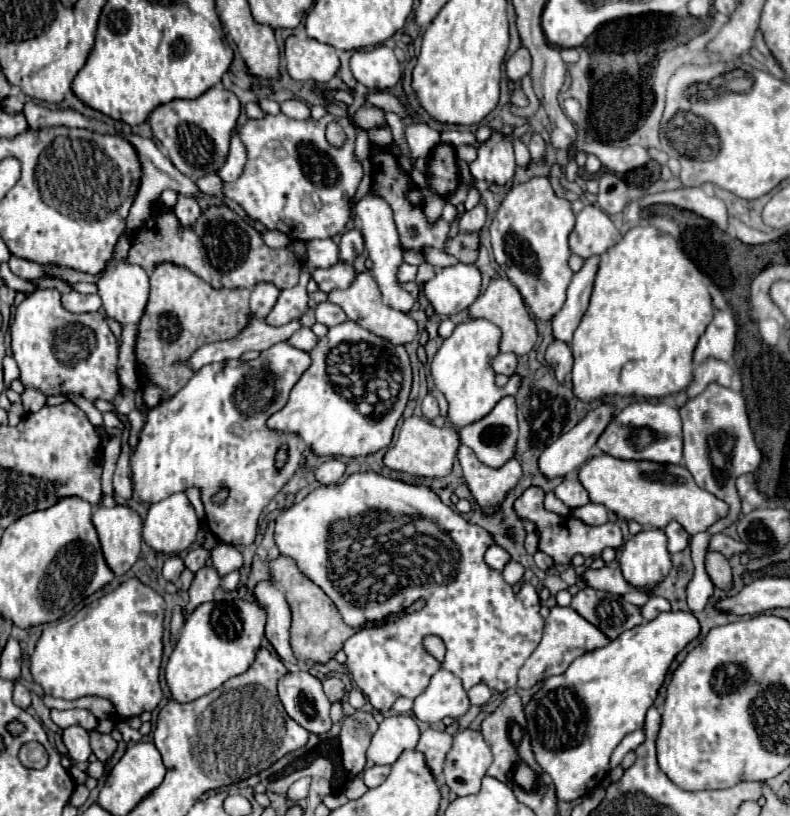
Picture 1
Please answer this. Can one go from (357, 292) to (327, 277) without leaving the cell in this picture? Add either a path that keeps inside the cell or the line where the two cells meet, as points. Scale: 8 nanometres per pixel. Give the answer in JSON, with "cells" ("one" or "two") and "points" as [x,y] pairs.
{"cells":"two","points":[[328,293],[332,292],[333,290],[349,288],[349,286],[351,286],[351,284],[353,284],[353,282],[356,280],[358,274]]}

